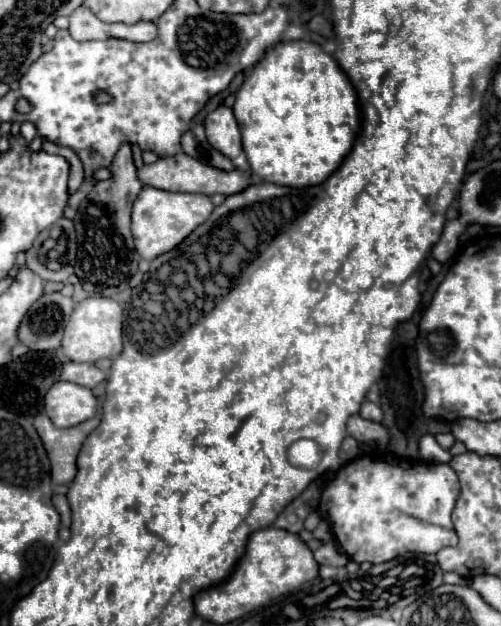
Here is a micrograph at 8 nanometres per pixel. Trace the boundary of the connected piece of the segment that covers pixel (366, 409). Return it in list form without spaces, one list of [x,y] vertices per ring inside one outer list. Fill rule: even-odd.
[[[364,401],[362,403],[362,407],[360,407],[360,415],[364,417],[364,419],[368,419],[368,421],[381,422],[383,418],[383,412],[380,407],[374,403],[370,403],[370,401]]]

